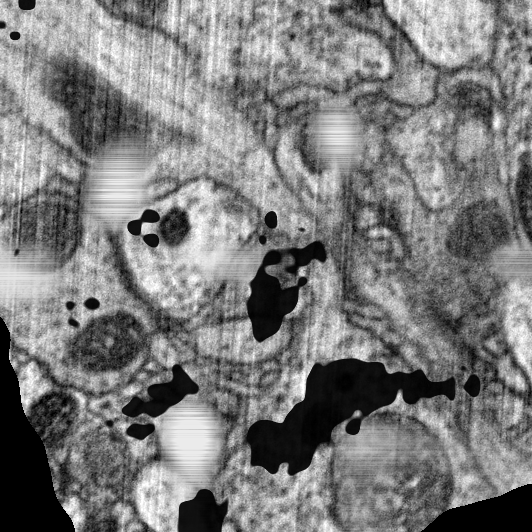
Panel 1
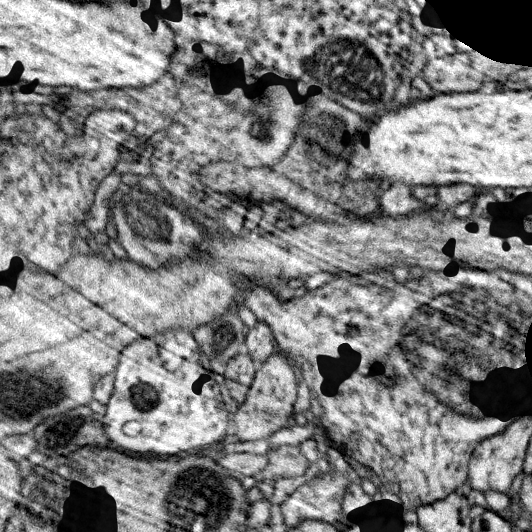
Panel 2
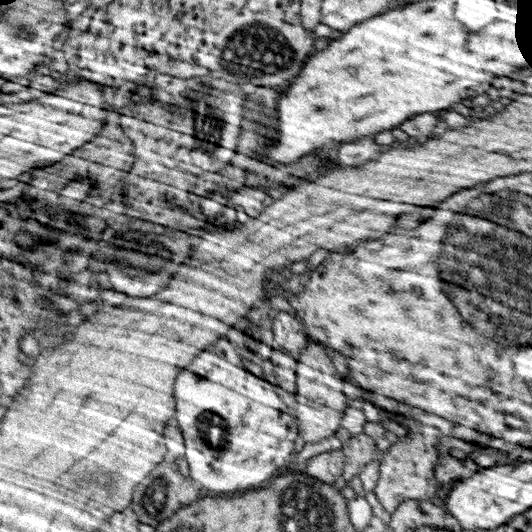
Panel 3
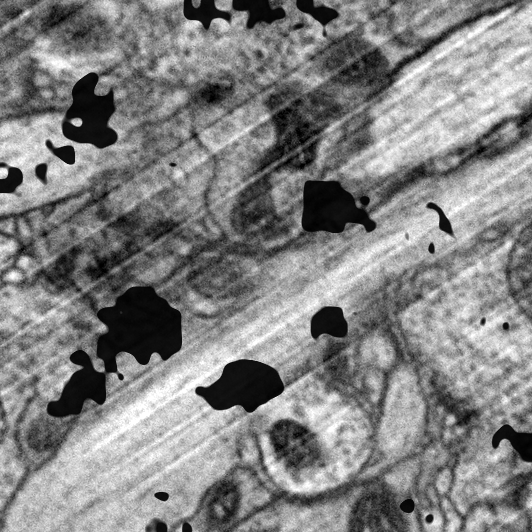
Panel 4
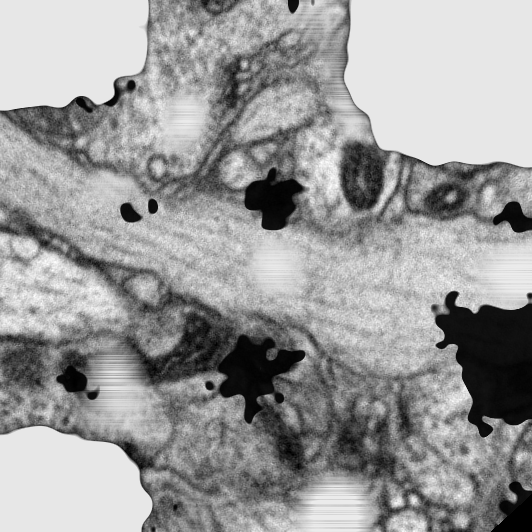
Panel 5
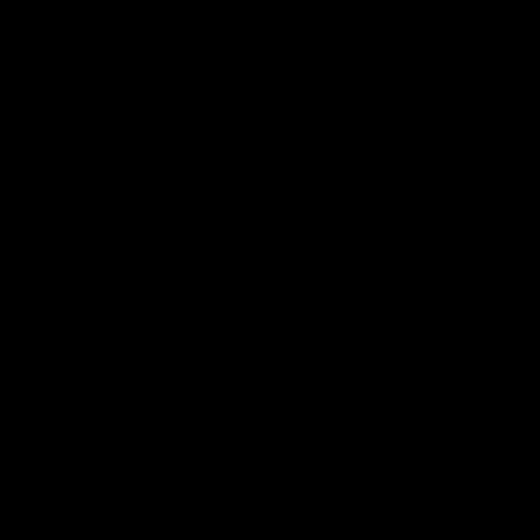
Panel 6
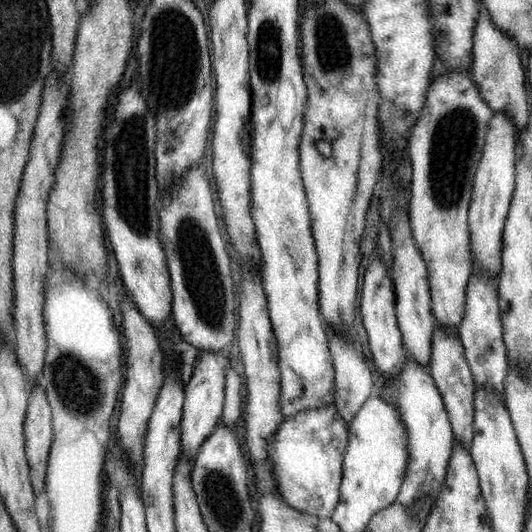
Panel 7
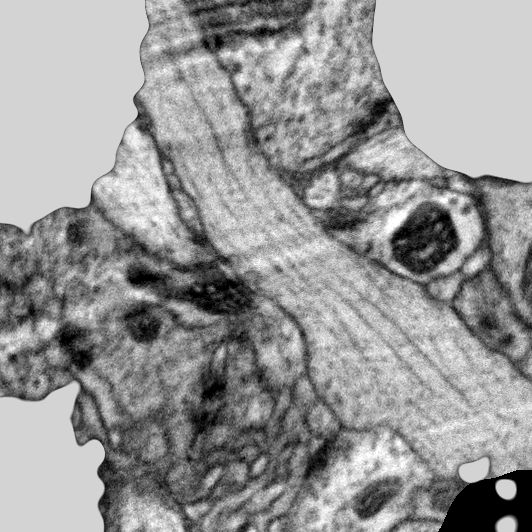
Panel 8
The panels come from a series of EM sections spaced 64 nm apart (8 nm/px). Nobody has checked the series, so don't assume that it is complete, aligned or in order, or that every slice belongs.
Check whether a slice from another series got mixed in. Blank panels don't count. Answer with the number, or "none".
7

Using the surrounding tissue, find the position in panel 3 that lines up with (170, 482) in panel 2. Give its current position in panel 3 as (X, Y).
(277, 504)

